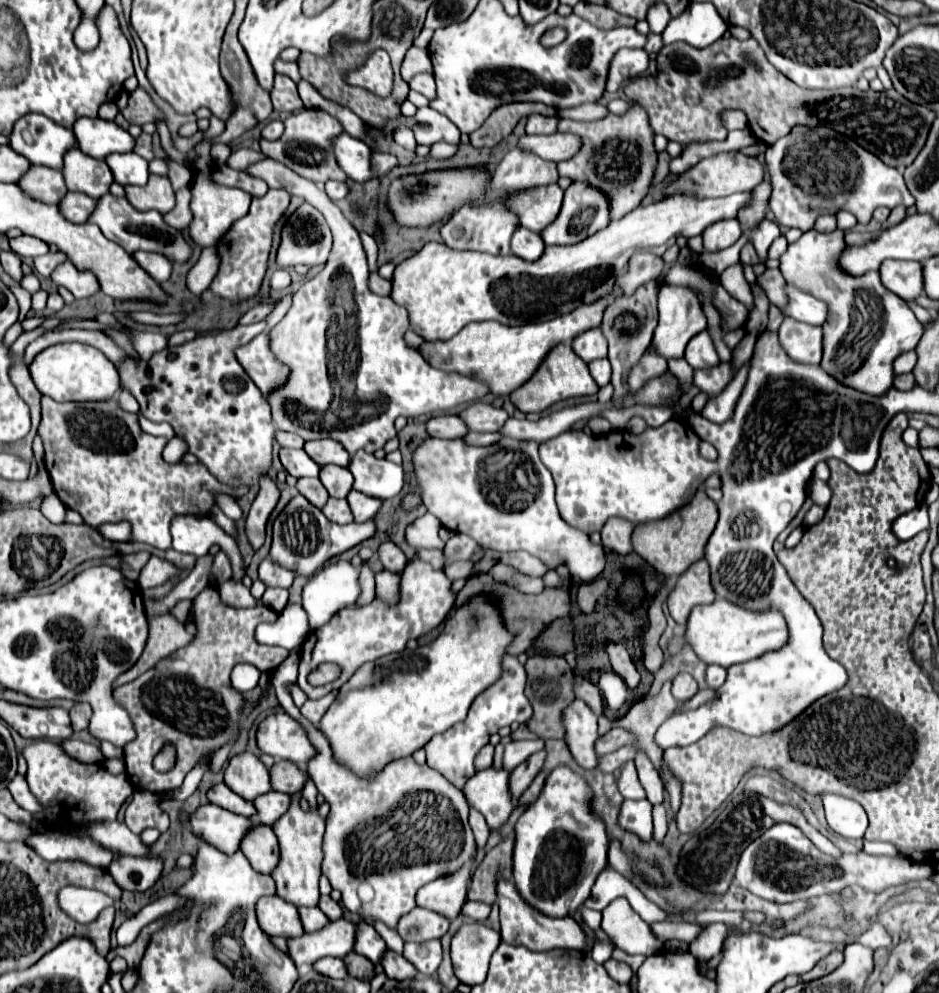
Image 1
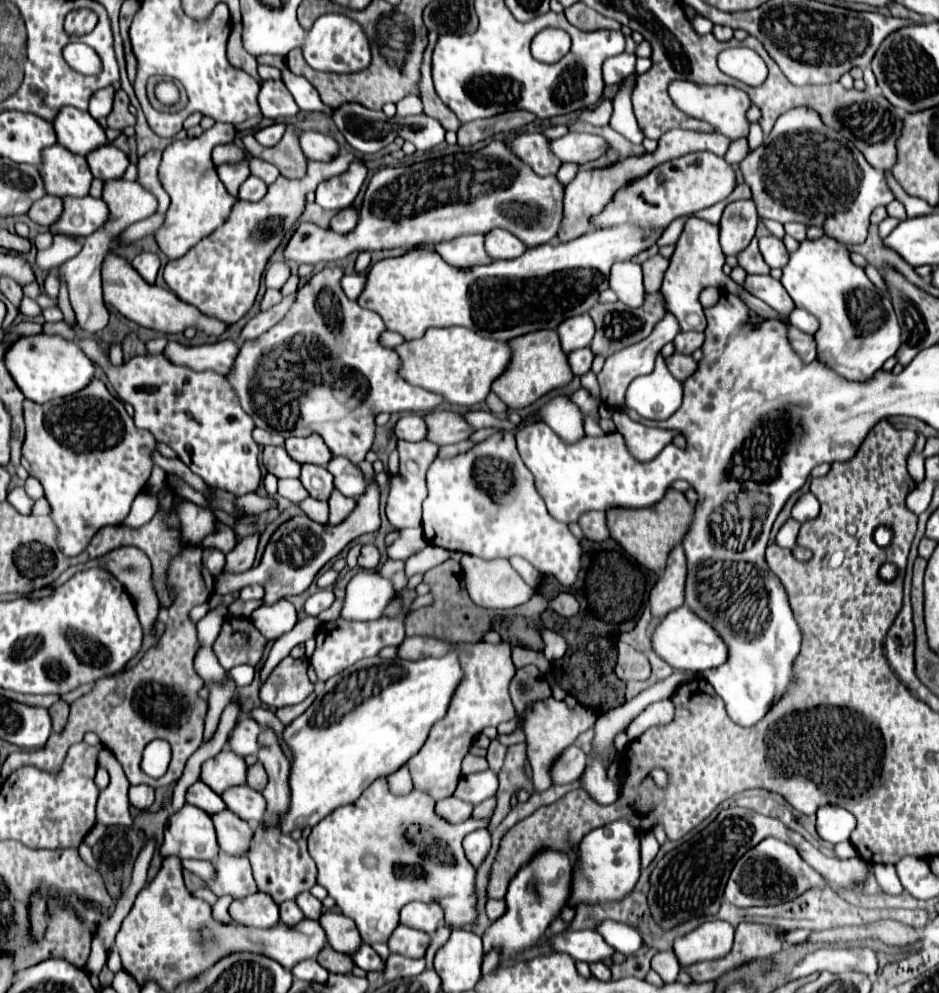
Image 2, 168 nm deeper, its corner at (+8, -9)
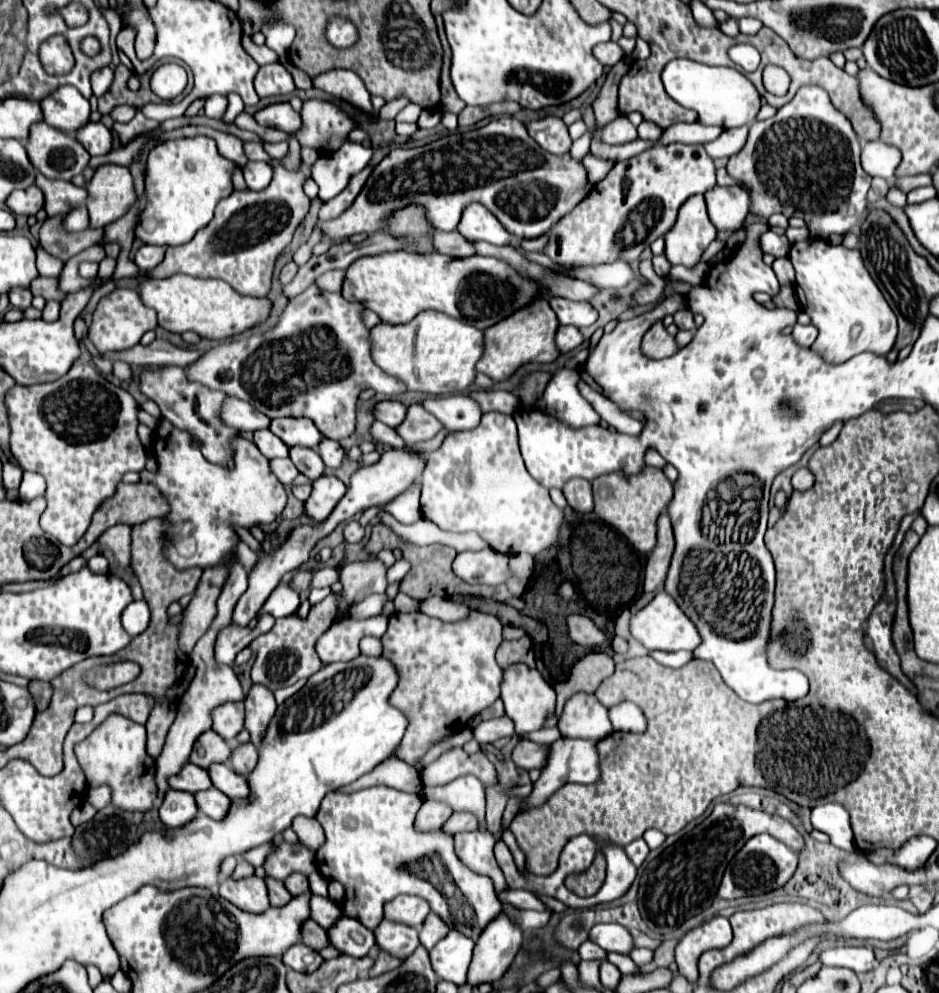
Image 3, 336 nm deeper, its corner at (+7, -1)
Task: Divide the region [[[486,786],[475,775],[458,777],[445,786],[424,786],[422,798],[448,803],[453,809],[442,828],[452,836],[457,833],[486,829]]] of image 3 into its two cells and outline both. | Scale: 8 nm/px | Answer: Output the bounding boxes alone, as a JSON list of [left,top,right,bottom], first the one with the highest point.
[[422,775,486,829],[443,811,479,836]]

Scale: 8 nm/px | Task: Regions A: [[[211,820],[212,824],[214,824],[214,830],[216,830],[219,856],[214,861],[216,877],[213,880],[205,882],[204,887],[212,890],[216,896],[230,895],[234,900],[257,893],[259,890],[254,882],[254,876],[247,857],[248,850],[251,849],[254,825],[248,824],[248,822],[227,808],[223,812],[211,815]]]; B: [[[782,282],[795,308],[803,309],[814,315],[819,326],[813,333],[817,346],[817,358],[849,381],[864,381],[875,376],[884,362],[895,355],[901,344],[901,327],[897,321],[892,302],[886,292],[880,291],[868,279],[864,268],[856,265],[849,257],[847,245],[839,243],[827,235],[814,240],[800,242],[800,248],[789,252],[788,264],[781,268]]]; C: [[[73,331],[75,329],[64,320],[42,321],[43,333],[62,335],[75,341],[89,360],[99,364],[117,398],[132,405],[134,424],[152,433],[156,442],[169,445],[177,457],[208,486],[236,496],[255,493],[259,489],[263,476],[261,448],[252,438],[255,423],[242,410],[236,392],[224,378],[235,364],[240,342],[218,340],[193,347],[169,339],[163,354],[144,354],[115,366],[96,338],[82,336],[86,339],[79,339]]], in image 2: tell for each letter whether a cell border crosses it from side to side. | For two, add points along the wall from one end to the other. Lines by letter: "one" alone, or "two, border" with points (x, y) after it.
A: two, border (219, 852), (223, 851), (229, 855), (246, 855)
B: one
C: two, border (163, 353), (171, 362), (177, 365), (182, 365), (196, 371), (212, 370), (223, 376)

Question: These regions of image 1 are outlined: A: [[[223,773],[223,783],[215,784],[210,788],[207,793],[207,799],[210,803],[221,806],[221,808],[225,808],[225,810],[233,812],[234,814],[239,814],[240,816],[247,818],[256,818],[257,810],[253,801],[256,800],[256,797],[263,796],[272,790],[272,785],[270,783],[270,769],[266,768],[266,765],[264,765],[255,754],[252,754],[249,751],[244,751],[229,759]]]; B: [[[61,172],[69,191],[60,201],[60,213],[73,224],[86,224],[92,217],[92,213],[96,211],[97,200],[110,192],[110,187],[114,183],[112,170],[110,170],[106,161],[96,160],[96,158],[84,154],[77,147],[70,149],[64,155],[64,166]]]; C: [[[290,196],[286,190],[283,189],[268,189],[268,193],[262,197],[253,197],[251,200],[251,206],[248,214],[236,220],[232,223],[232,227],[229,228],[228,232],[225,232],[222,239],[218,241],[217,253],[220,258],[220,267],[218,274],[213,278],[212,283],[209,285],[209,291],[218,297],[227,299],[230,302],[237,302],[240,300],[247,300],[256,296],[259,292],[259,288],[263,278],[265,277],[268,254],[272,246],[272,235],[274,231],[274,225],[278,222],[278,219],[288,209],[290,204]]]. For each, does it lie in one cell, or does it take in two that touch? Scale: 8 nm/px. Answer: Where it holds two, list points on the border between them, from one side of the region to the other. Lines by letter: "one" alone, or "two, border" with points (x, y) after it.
A: two, border (223, 783), (240, 796), (252, 802)
B: two, border (69, 191), (82, 192), (91, 196), (96, 201)
C: one

